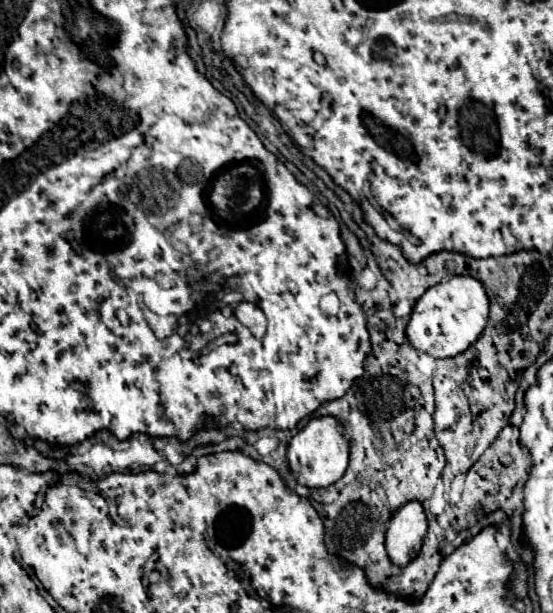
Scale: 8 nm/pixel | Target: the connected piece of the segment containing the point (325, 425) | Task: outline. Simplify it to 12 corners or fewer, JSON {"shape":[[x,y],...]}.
{"shape":[[333,416],[313,418],[287,444],[307,488],[335,484],[349,442]]}

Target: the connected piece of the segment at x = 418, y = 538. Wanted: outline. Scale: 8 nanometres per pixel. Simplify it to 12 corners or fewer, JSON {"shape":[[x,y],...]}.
{"shape":[[419,502],[389,520],[385,550],[403,568],[417,558],[427,534]]}

